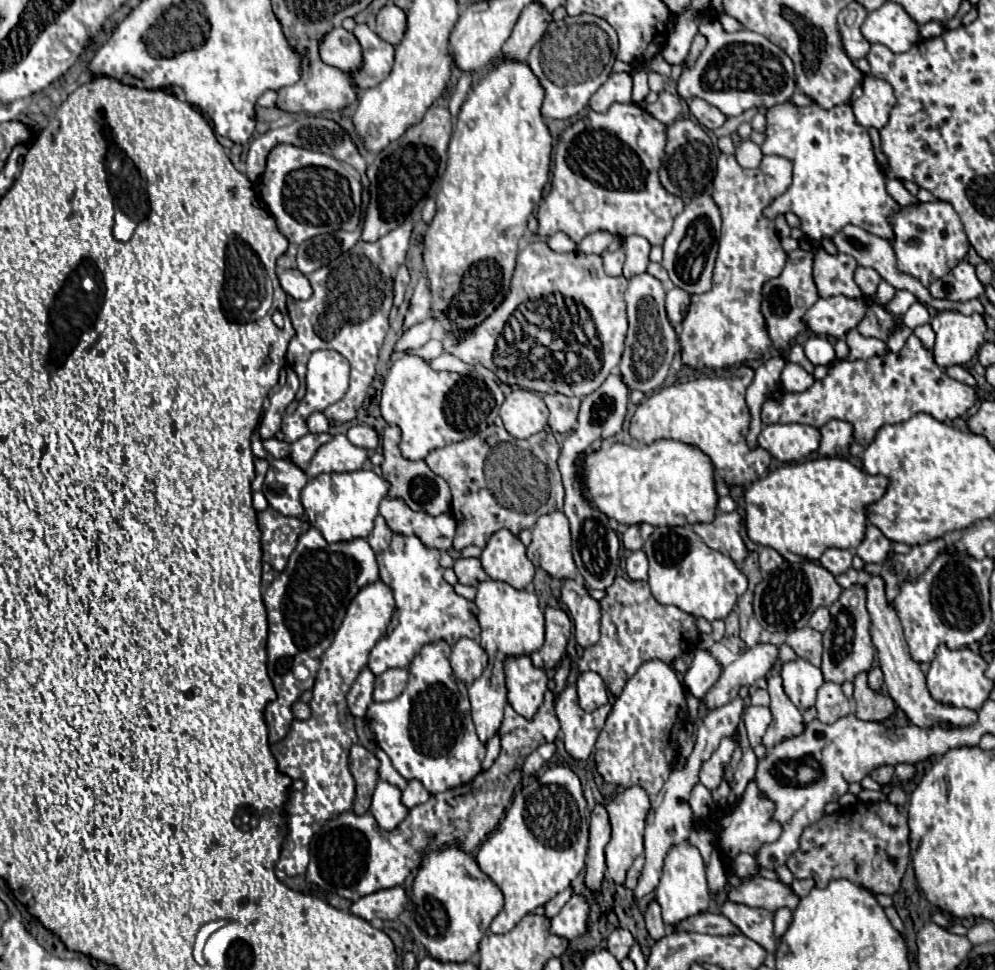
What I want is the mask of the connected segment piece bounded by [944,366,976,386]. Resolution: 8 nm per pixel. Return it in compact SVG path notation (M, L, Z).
M950 366L950 368L944 368L944 372L950 376L950 378L956 378L958 382L966 382L970 386L976 386L976 380L970 376L968 370L964 370L962 366Z

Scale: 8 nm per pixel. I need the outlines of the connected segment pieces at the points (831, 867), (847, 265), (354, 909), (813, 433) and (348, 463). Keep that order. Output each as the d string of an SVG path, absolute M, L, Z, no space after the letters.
M856 802L824 816L808 826L800 838L800 848L786 862L794 878L814 878L816 886L826 886L834 878L862 884L874 894L892 896L910 864L908 826L898 808L884 802Z
M816 248L816 260L814 260L814 280L818 294L822 298L830 296L862 296L858 284L852 280L854 270L858 268L858 262L848 254L828 254L824 248Z
M394 886L394 888L386 888L386 890L378 890L372 892L368 896L362 896L360 900L352 902L350 912L366 918L368 922L374 918L382 918L382 920L394 920L404 912L406 906L406 892L402 886Z
M770 424L758 436L758 444L780 462L804 460L804 456L818 450L820 440L820 430L804 424Z
M336 434L330 442L322 444L314 454L310 466L306 468L308 478L314 478L322 472L352 472L360 470L368 458L364 448L350 444L344 434Z

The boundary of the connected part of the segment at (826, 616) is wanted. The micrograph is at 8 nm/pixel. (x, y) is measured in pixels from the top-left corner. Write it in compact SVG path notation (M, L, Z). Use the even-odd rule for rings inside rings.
M824 606L818 608L818 610L812 614L808 626L812 626L812 628L818 630L818 632L824 632L824 630L830 626L830 610L824 608Z

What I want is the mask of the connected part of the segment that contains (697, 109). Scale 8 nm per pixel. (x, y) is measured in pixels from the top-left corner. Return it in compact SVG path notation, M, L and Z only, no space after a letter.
M692 98L692 100L688 102L688 106L690 106L690 112L696 116L696 120L698 120L702 126L706 126L708 130L716 130L716 128L720 128L720 126L728 120L718 108L710 106L708 102L704 102L704 100L700 100L700 98Z

